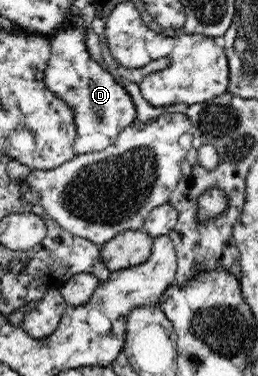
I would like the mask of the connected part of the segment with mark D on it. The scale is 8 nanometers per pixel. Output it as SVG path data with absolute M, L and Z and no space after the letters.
M81 29L53 34L50 38L51 54L44 78L46 87L64 100L74 112L76 140L73 148L76 154L106 149L115 142L125 126L137 119L137 111L129 93L113 74L93 60L83 38L85 33Z

